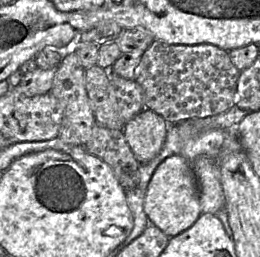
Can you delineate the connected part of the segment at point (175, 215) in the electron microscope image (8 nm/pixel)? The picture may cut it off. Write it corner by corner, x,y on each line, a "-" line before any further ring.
182,156
167,157
157,166
147,186
144,212
149,223
158,227
169,238
186,231
200,217
199,188
191,164

